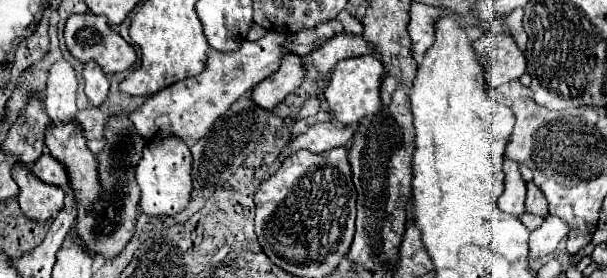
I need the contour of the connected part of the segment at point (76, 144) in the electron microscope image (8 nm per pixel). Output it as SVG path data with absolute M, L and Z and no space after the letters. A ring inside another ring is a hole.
M49 121L47 133L45 133L45 145L51 149L51 155L65 163L71 179L71 187L77 191L77 203L83 207L91 207L91 203L99 197L99 181L97 181L97 159L87 147L87 139L83 137L83 127L77 121Z

